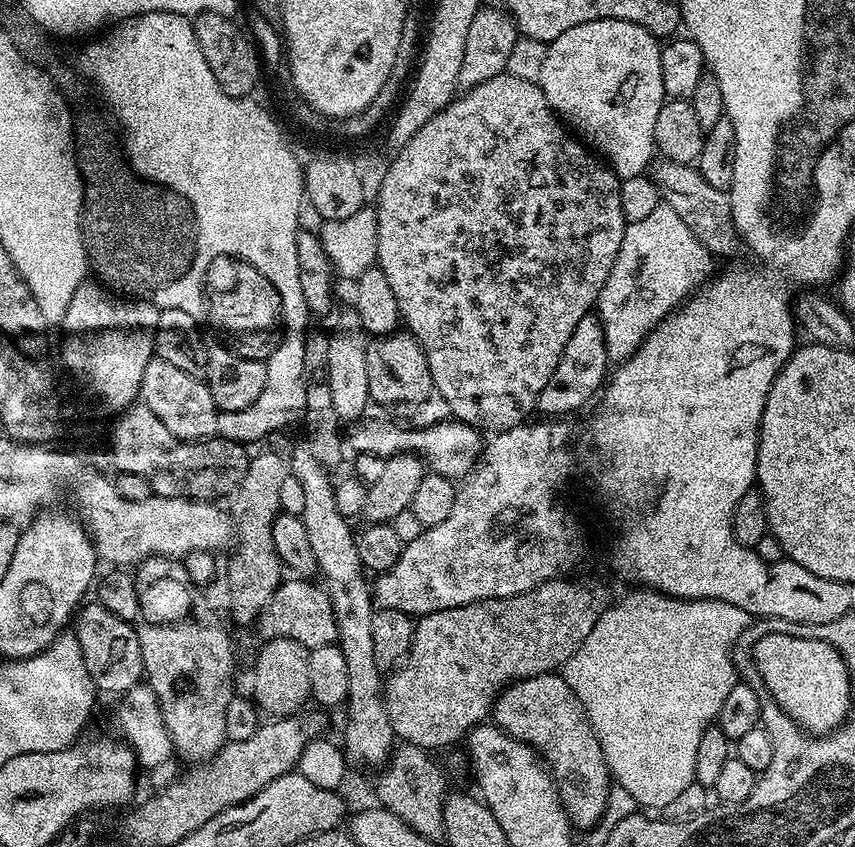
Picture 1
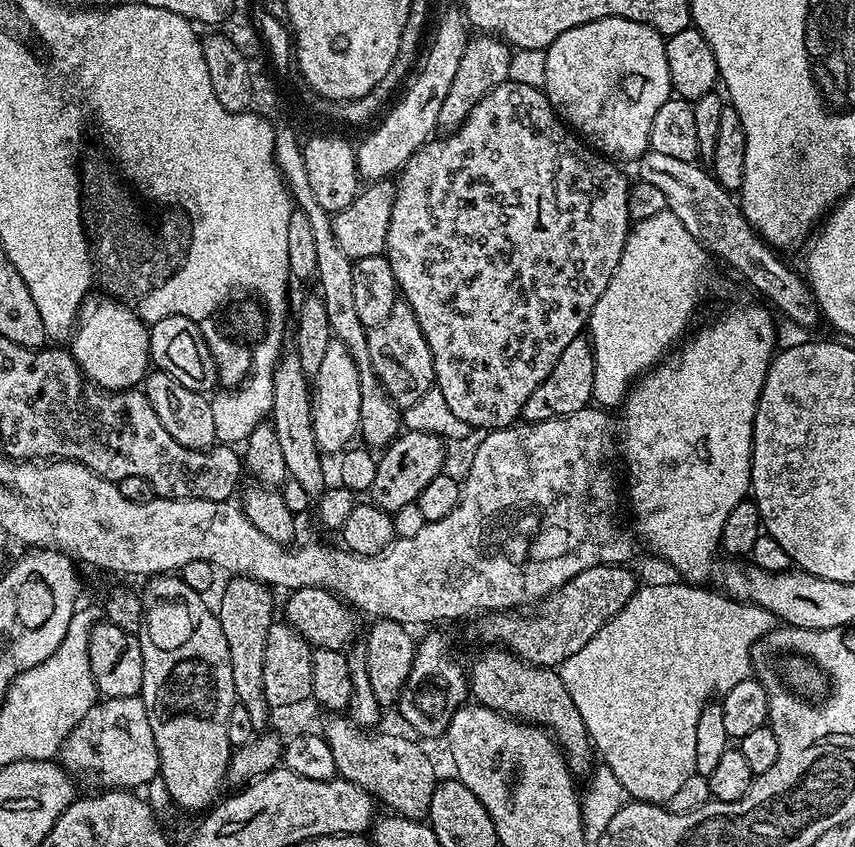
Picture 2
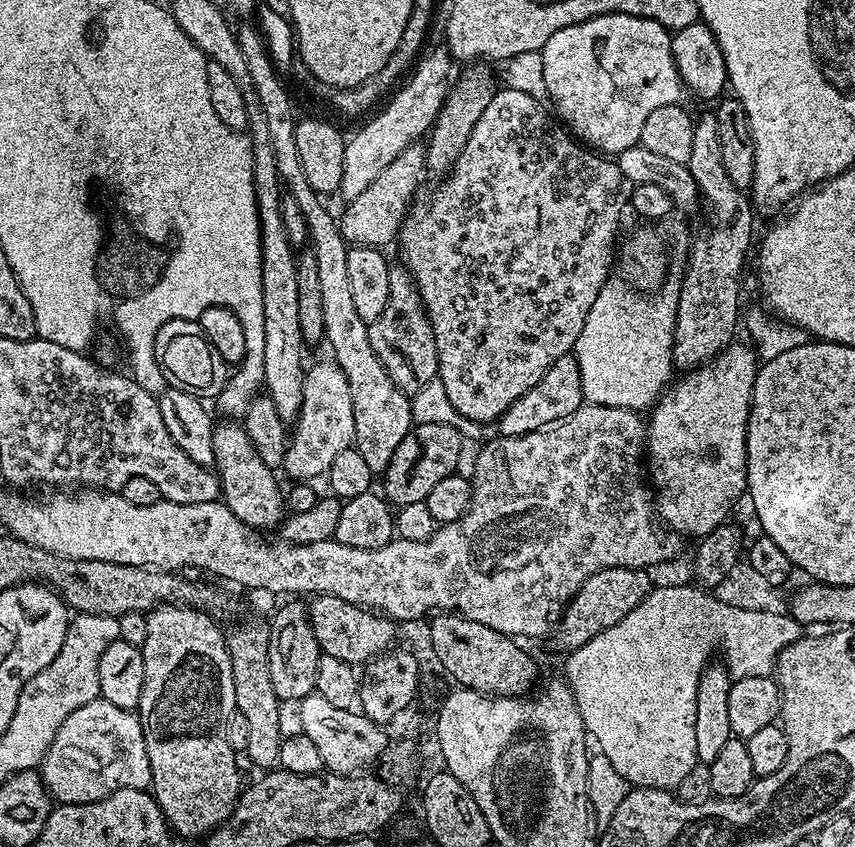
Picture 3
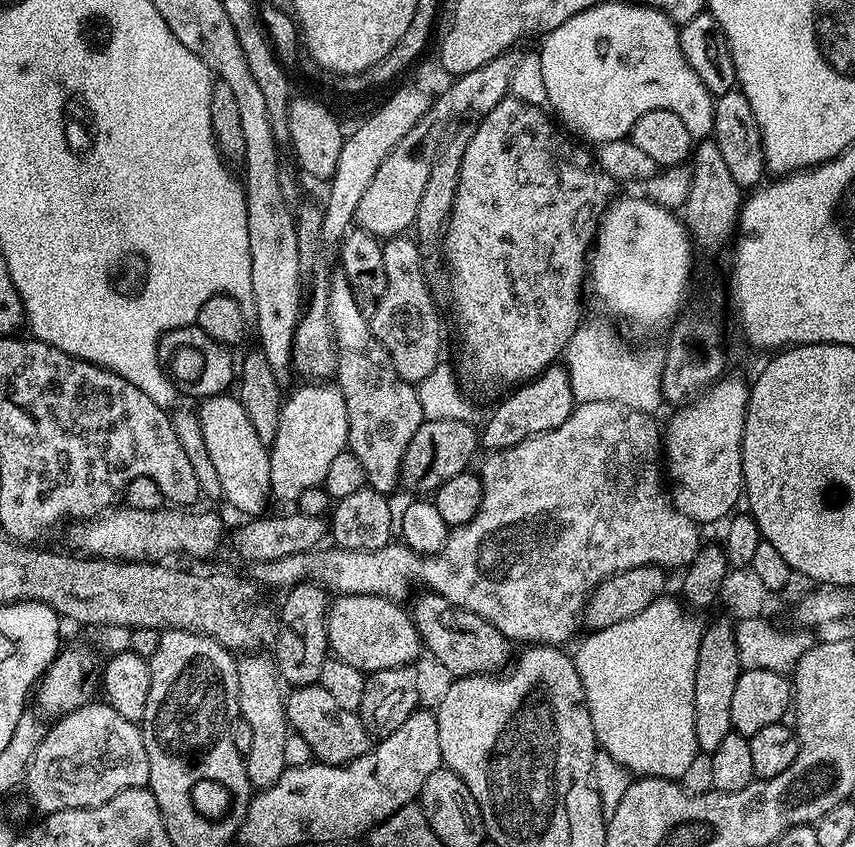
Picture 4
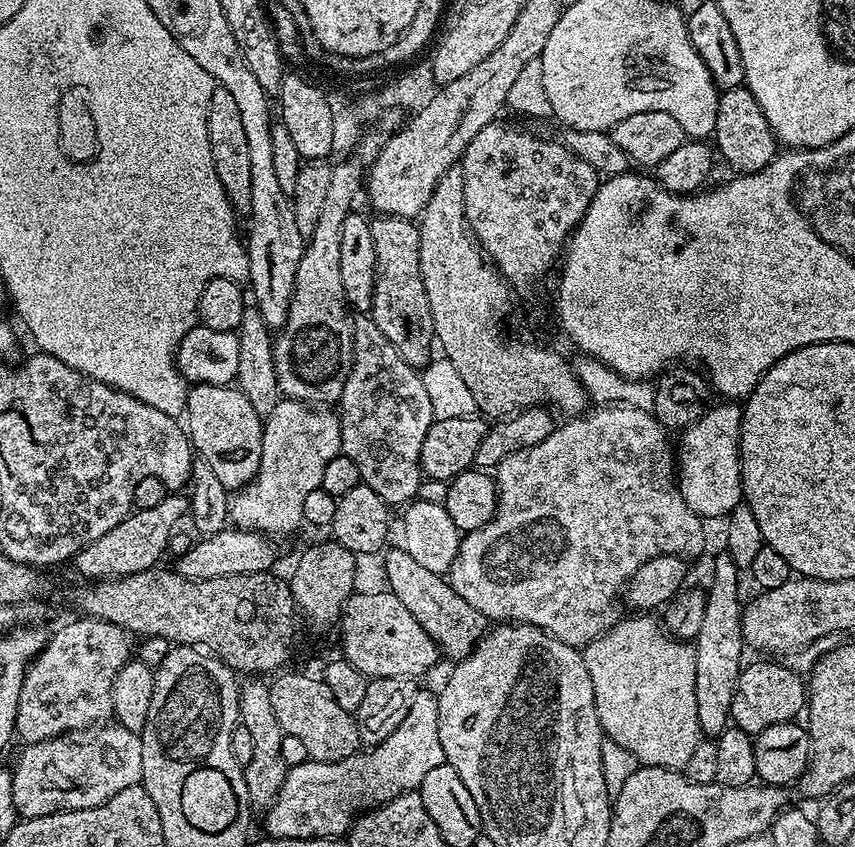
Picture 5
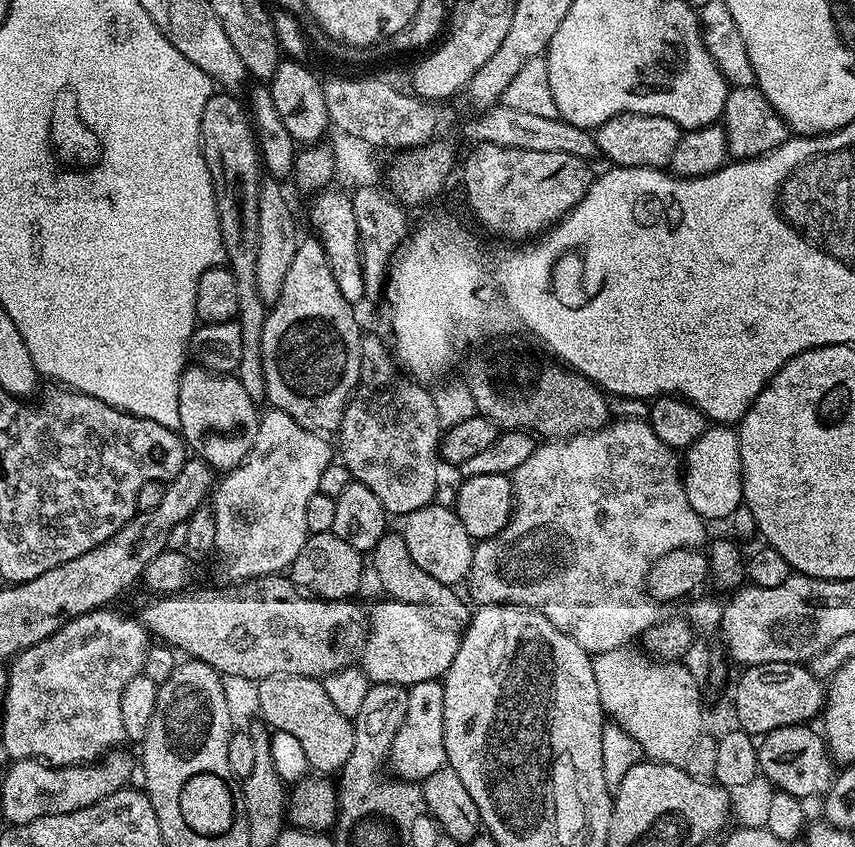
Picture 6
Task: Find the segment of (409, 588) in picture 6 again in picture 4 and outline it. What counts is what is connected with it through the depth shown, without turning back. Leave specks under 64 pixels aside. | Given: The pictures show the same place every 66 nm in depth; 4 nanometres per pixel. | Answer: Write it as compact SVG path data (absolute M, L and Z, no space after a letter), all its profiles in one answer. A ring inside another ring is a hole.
M425 591L423 595L410 608L412 623L416 626L416 633L420 635L420 643L427 655L429 652L449 672L449 677L496 674L509 663L510 641L494 626L490 626L486 618L454 606L437 592Z

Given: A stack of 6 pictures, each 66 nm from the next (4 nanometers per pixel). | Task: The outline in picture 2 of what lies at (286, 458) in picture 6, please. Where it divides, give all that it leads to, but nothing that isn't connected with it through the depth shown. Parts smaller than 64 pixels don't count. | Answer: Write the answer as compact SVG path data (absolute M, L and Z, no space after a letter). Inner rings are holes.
M333 338L326 346L326 354L322 357L322 366L314 373L312 393L312 426L316 447L321 453L339 453L353 443L354 437L360 431L360 407L362 394L358 366L354 358L346 350L342 341Z

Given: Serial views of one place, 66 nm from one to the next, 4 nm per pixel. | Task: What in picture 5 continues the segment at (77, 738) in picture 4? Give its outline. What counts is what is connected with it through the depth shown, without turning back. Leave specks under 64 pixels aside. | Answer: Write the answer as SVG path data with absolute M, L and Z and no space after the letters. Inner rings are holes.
M115 722L97 727L79 738L56 736L52 740L29 744L23 750L25 752L17 758L16 768L11 769L11 774L16 815L26 820L55 812L102 806L102 802L114 798L118 790L140 784L140 737Z

